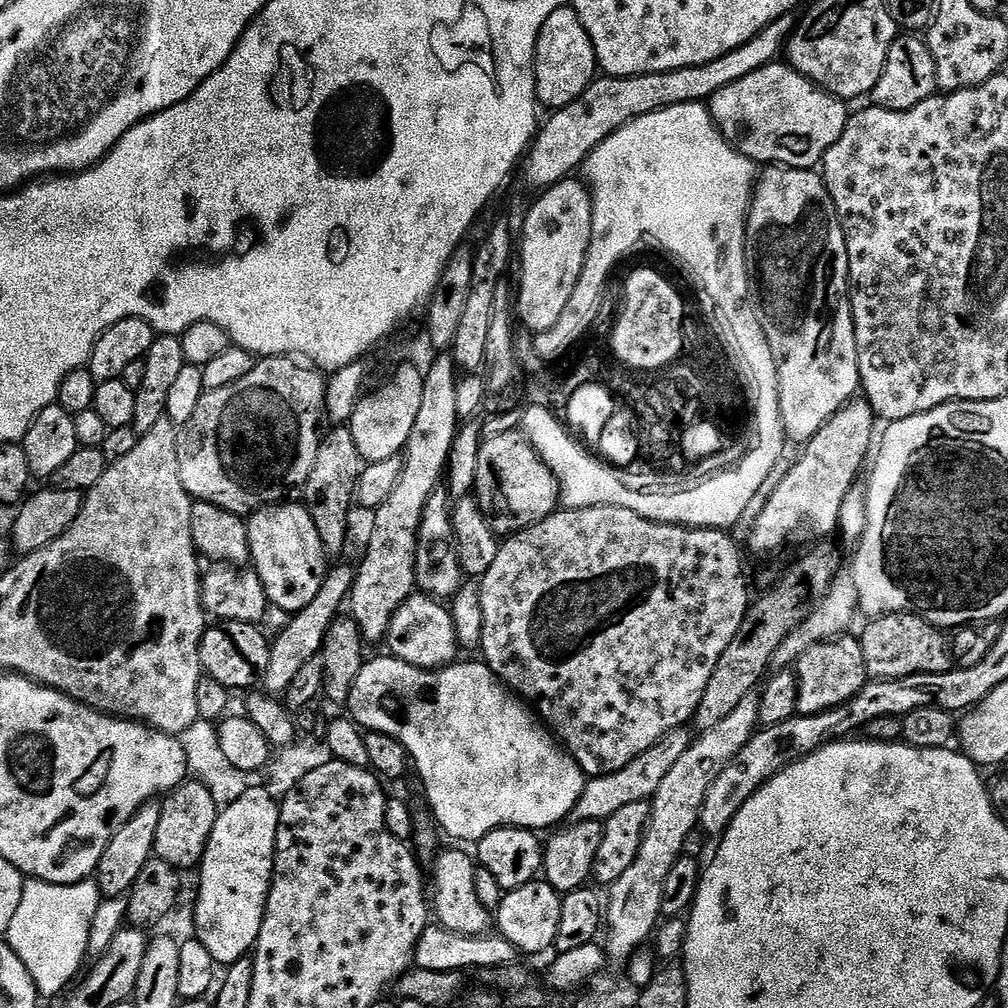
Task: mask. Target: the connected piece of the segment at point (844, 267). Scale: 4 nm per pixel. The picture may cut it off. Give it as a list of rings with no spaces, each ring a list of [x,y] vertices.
[[[768,166],[759,173],[752,193],[752,205],[748,207],[748,225],[744,227],[744,257],[748,263],[750,277],[750,296],[754,301],[756,316],[762,322],[762,330],[766,330],[766,342],[770,342],[773,350],[774,362],[778,372],[778,402],[781,403],[782,422],[785,426],[787,439],[803,446],[825,424],[831,416],[838,414],[847,404],[852,403],[854,397],[861,391],[860,371],[858,370],[858,346],[856,345],[856,331],[852,317],[852,297],[848,283],[848,251],[846,238],[836,213],[834,202],[824,185],[823,175],[811,168],[785,168],[783,166]]]

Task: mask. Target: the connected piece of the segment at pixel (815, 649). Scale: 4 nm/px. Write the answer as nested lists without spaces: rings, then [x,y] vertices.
[[[845,634],[834,640],[827,640],[821,644],[810,646],[796,659],[794,671],[797,684],[796,711],[801,716],[822,714],[826,710],[834,710],[838,706],[848,704],[850,698],[854,698],[870,680],[866,670],[866,654],[862,652],[859,639],[852,634]]]

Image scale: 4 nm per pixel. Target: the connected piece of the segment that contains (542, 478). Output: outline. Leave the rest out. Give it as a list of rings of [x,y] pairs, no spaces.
[[[523,431],[497,434],[487,438],[481,443],[478,450],[478,474],[476,475],[476,486],[474,499],[480,504],[488,525],[497,537],[507,538],[514,532],[521,532],[524,528],[534,526],[542,522],[553,512],[557,511],[560,499],[560,484],[556,475],[546,466],[546,462],[534,450],[534,446],[528,441]]]

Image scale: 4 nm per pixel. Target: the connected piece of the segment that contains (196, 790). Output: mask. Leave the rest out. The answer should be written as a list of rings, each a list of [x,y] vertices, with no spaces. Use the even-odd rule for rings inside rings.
[[[189,778],[163,797],[160,809],[162,818],[158,821],[158,834],[152,847],[155,859],[170,862],[170,866],[177,870],[195,869],[204,859],[206,846],[210,842],[210,834],[214,830],[214,822],[218,815],[213,795],[200,780]]]

